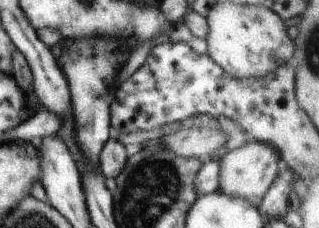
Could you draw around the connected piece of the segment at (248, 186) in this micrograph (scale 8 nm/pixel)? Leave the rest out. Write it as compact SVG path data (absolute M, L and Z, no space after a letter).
M255 141L241 146L236 150L231 150L219 160L220 176L219 176L219 191L230 196L245 198L246 201L251 201L257 204L273 180L278 176L282 166L278 149L269 142Z

